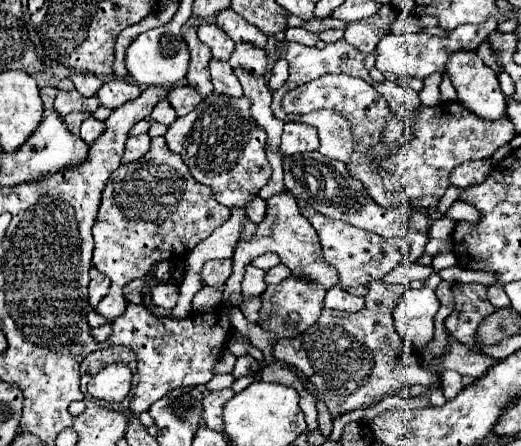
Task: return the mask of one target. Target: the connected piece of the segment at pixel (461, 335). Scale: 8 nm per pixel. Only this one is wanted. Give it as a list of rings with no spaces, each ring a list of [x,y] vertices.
[[[453,284],[455,310],[445,318],[445,330],[461,344],[473,348],[477,344],[479,324],[495,312],[487,300],[483,284]]]

